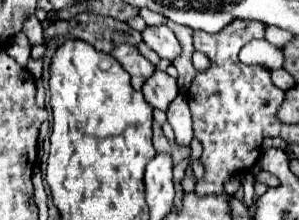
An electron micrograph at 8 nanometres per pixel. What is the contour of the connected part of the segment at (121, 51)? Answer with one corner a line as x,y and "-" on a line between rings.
118,45
110,51
110,55
130,73
134,89
140,89
142,83
154,73
154,65
148,59
144,59
132,45

